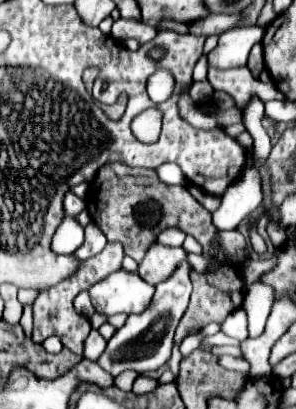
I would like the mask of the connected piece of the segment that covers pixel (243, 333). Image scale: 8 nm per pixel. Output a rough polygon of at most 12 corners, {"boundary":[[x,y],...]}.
{"boundary":[[241,309],[227,315],[221,331],[229,337],[247,337],[247,319]]}

